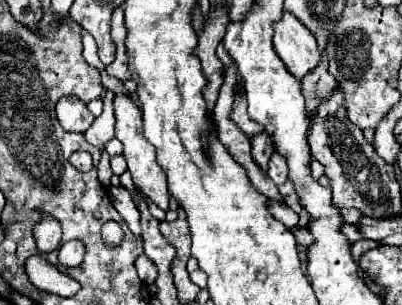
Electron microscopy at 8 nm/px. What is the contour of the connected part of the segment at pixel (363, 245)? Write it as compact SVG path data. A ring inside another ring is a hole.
M362 239L362 240L356 241L352 243L352 246L351 246L352 257L354 258L354 260L356 260L356 262L359 263L360 256L364 252L374 249L378 246L379 246L379 243L373 240Z

